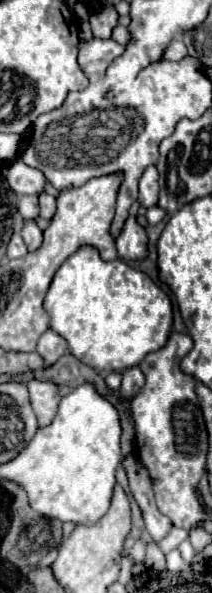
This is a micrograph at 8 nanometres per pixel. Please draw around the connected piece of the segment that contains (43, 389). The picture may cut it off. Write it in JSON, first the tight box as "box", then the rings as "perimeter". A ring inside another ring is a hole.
{"box":[27,379,61,427],"perimeter":[[[33,379],[33,381],[27,383],[27,387],[29,387],[29,393],[31,393],[31,405],[33,405],[33,411],[37,415],[39,427],[49,425],[55,419],[57,405],[61,401],[57,385]]]}

